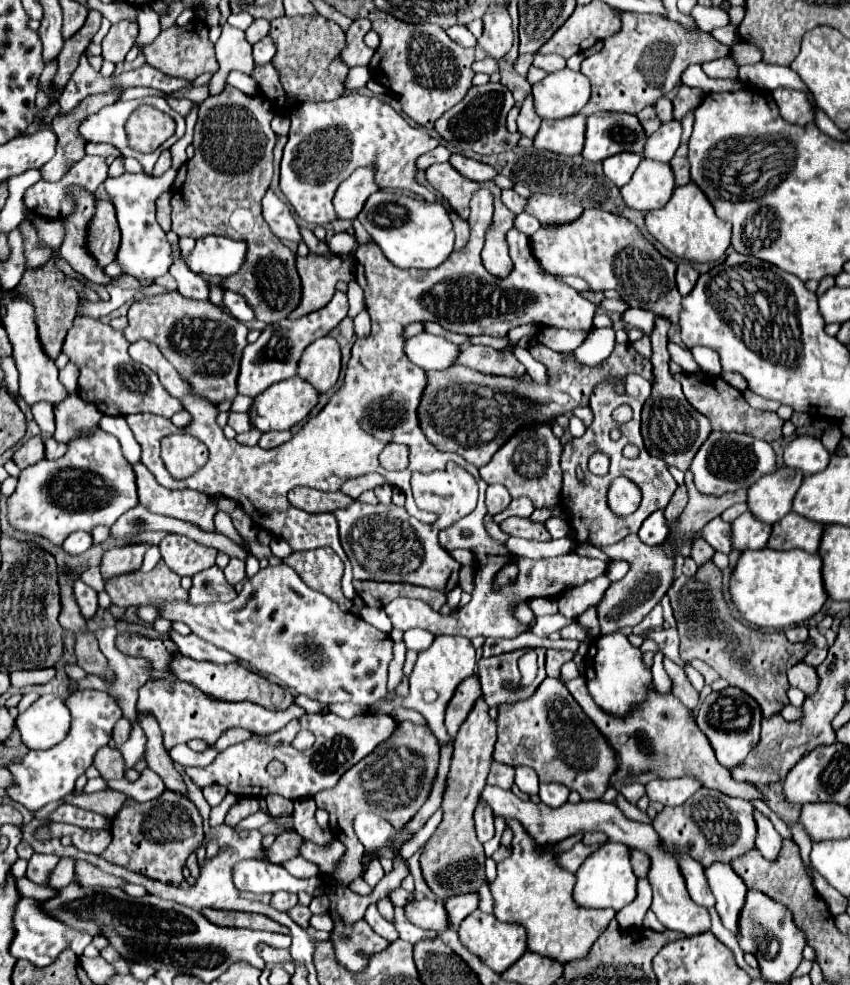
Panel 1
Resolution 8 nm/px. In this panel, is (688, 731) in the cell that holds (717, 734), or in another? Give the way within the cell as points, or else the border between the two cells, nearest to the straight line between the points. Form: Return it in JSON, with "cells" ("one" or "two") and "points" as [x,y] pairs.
{"cells":"two","points":[[695,719],[698,728],[710,741],[720,764],[729,770]]}

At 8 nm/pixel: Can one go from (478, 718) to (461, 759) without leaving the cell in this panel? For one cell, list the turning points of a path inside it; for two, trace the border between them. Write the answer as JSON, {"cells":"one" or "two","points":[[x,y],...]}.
{"cells":"one","points":[[470,739]]}

